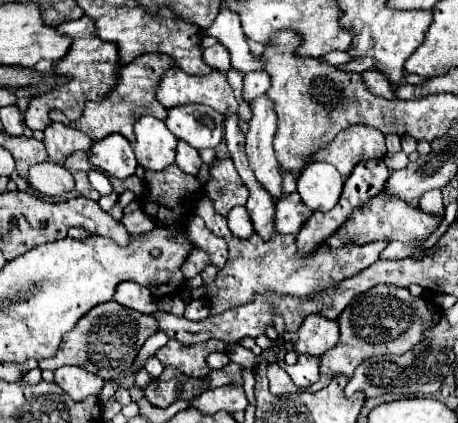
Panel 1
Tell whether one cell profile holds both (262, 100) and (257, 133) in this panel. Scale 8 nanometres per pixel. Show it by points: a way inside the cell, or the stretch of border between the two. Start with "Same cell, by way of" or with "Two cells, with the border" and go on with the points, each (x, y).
Same cell, by way of (260, 117)

